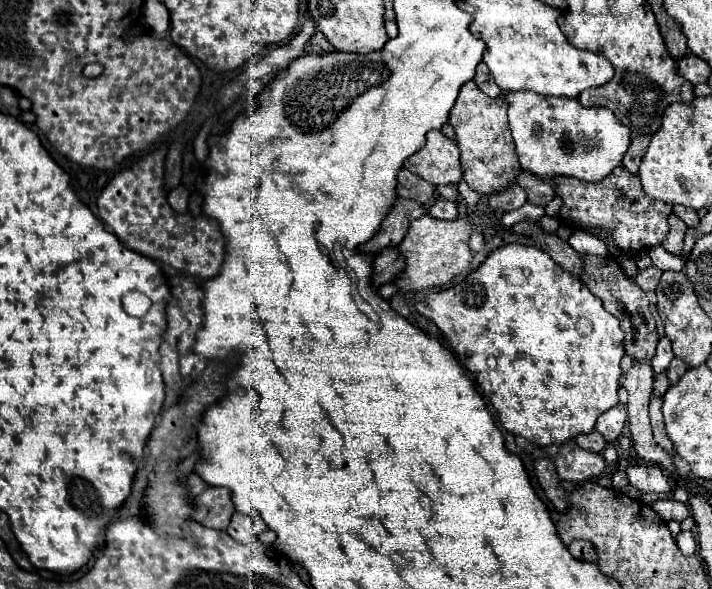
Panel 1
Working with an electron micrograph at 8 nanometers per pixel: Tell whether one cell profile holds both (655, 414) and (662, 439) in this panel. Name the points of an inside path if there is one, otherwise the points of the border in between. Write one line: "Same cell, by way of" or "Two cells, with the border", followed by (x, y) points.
Same cell, by way of (659, 427)

